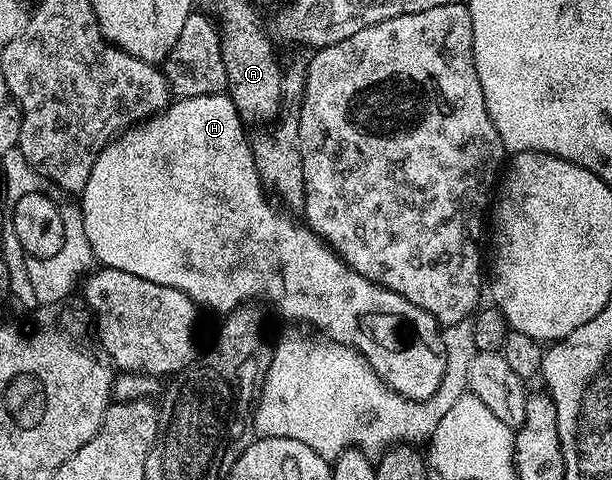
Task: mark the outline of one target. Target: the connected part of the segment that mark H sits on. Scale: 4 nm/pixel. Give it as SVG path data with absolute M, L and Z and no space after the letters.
M222 91L209 93L206 96L174 99L161 113L134 124L132 128L126 128L120 136L114 136L111 143L95 158L91 166L91 174L87 174L87 182L79 193L83 230L87 234L87 242L91 246L94 257L98 261L101 259L100 263L104 267L127 270L127 274L139 274L139 278L147 278L147 282L159 282L159 286L171 286L190 296L193 303L202 309L210 308L213 312L221 312L220 314L228 314L234 308L242 307L248 301L245 300L248 296L259 295L262 288L266 298L273 303L274 310L283 319L294 320L297 324L310 324L311 327L318 328L321 331L318 333L324 334L328 339L354 348L385 379L385 383L401 396L407 397L408 400L431 398L437 387L444 381L447 366L442 325L438 324L431 314L427 314L427 310L407 302L407 298L363 278L363 274L356 272L333 247L317 236L308 224L299 222L296 215L280 207L273 208L274 201L259 178L259 170L255 166L253 157L253 146L250 137L245 137L245 131L247 131L247 125L237 113L233 99Z

